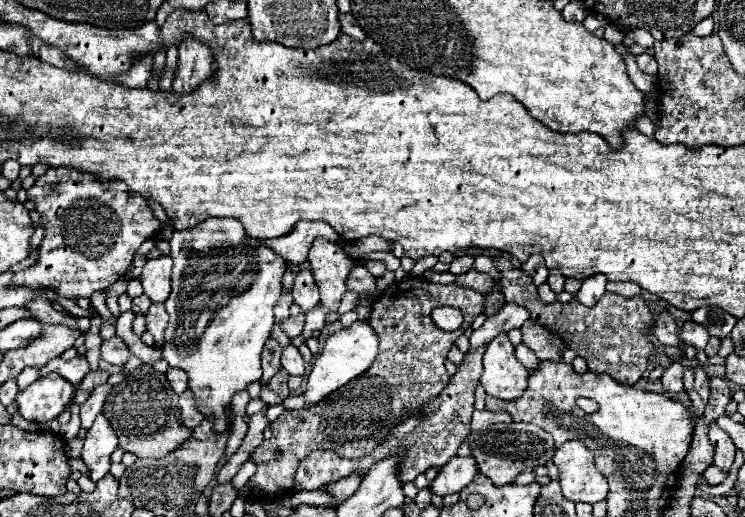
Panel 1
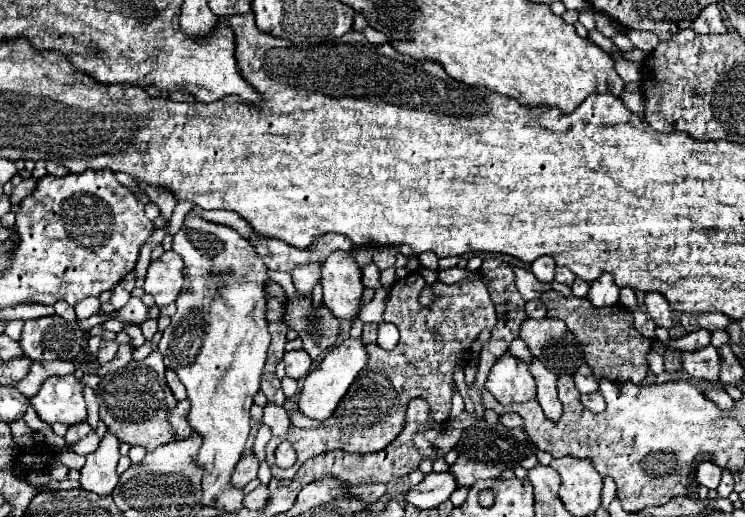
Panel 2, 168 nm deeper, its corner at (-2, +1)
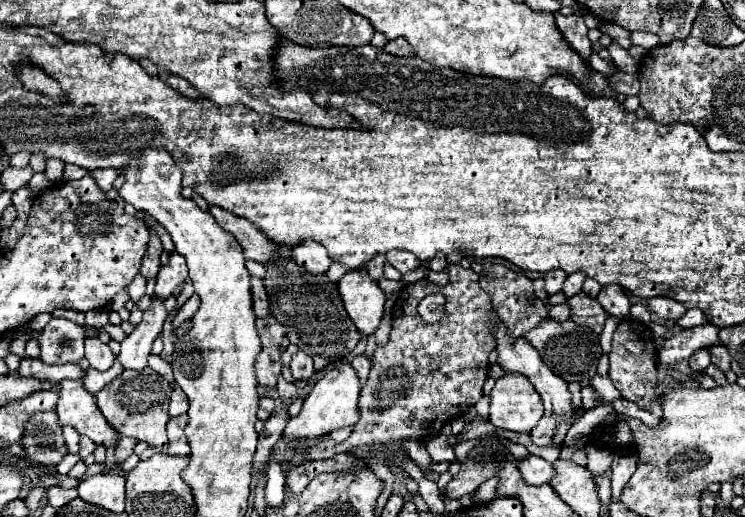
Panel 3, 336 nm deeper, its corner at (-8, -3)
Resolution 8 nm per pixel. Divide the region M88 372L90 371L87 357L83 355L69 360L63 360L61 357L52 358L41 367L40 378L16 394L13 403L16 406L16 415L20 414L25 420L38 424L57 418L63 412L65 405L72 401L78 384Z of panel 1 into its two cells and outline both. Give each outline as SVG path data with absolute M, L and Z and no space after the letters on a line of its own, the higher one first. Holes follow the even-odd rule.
M78 355L69 360L63 360L61 357L52 358L45 366L41 367L40 377L48 376L51 372L56 372L77 388L83 377L90 371L87 357Z
M56 372L40 377L33 384L16 394L16 415L25 420L46 422L57 418L65 405L72 401L76 387Z

